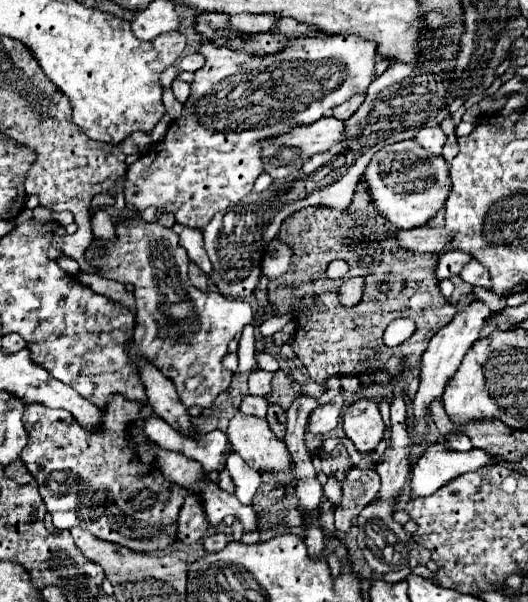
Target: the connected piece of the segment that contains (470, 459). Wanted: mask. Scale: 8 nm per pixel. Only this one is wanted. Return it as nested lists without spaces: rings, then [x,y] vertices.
[[[433,444],[427,448],[427,452],[417,460],[413,468],[411,496],[413,498],[431,496],[453,478],[483,468],[485,464],[489,466],[493,460],[495,458],[483,454],[483,450],[451,452],[451,450],[443,450],[441,444]]]

